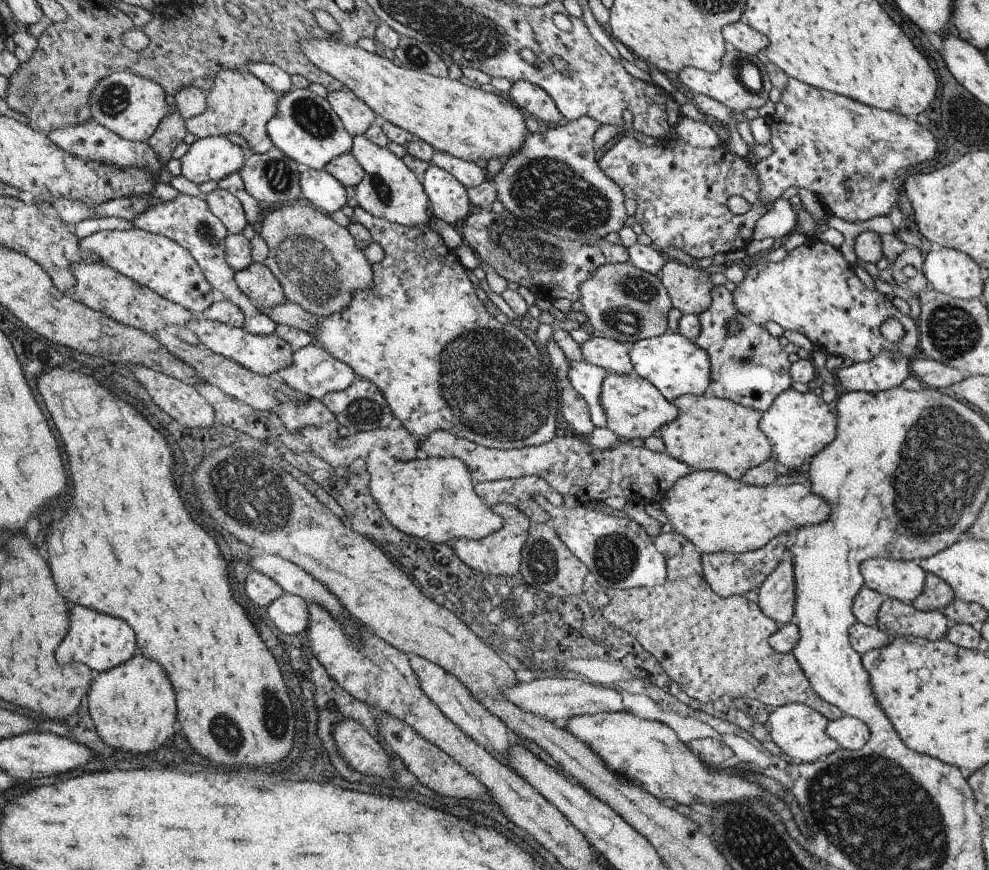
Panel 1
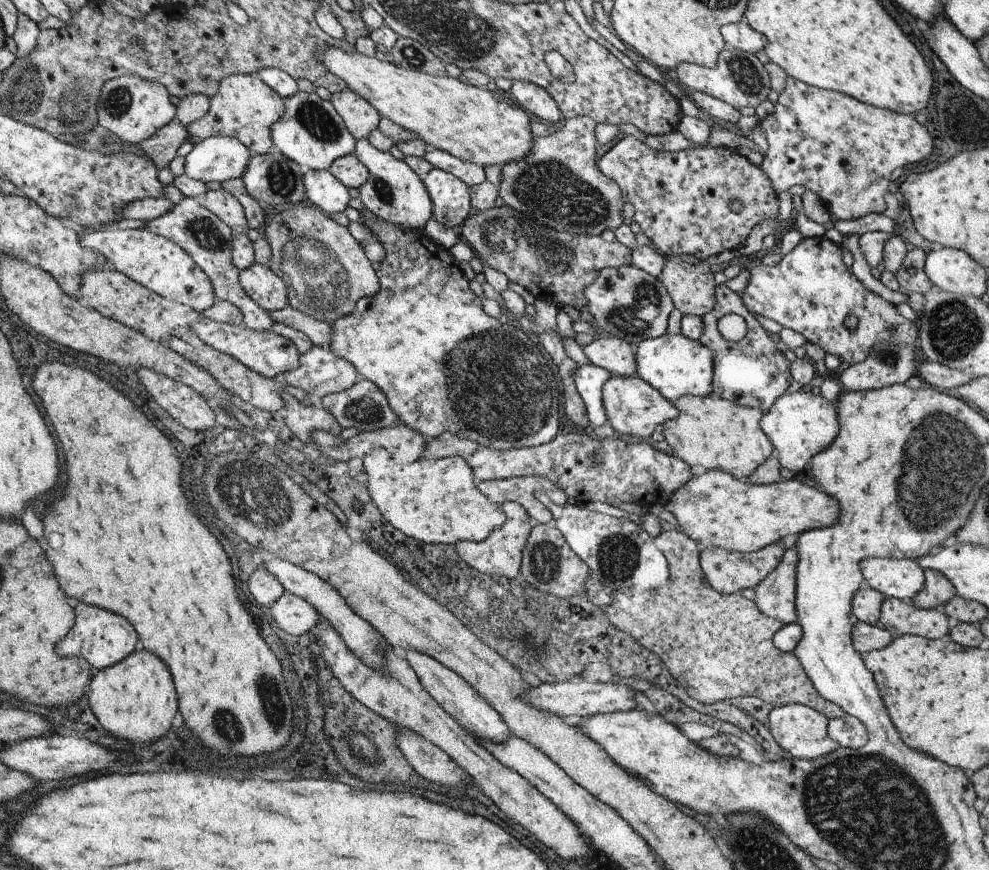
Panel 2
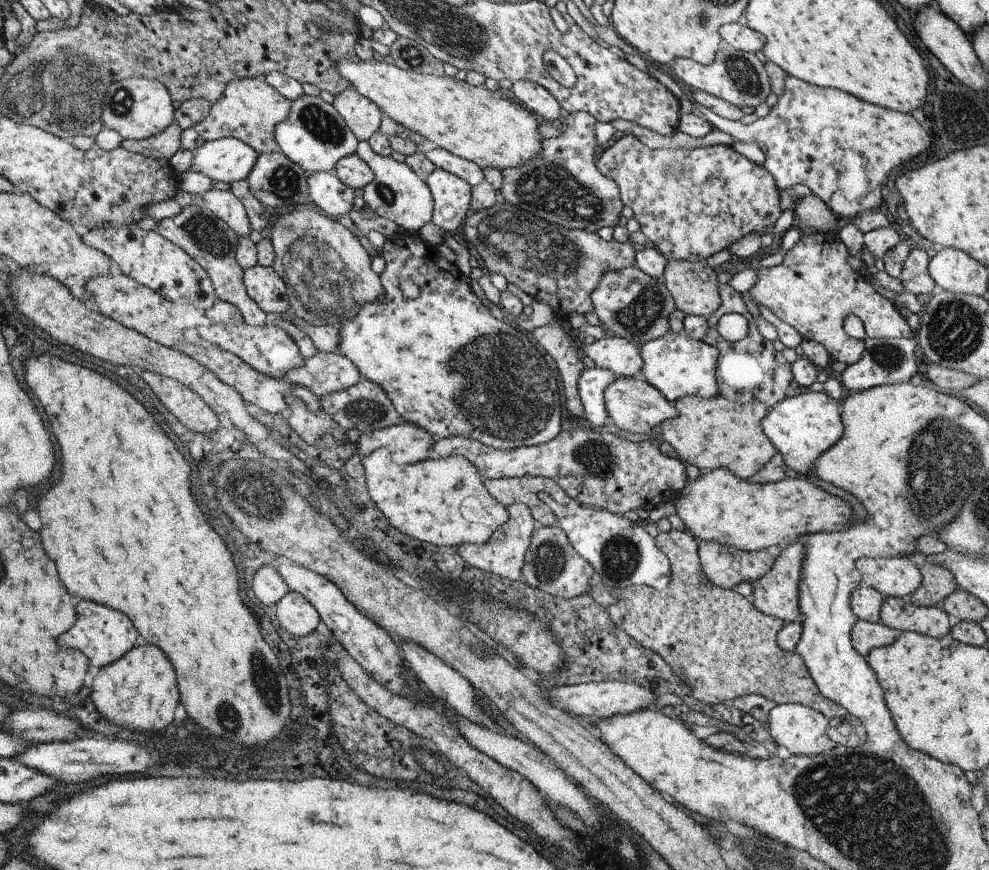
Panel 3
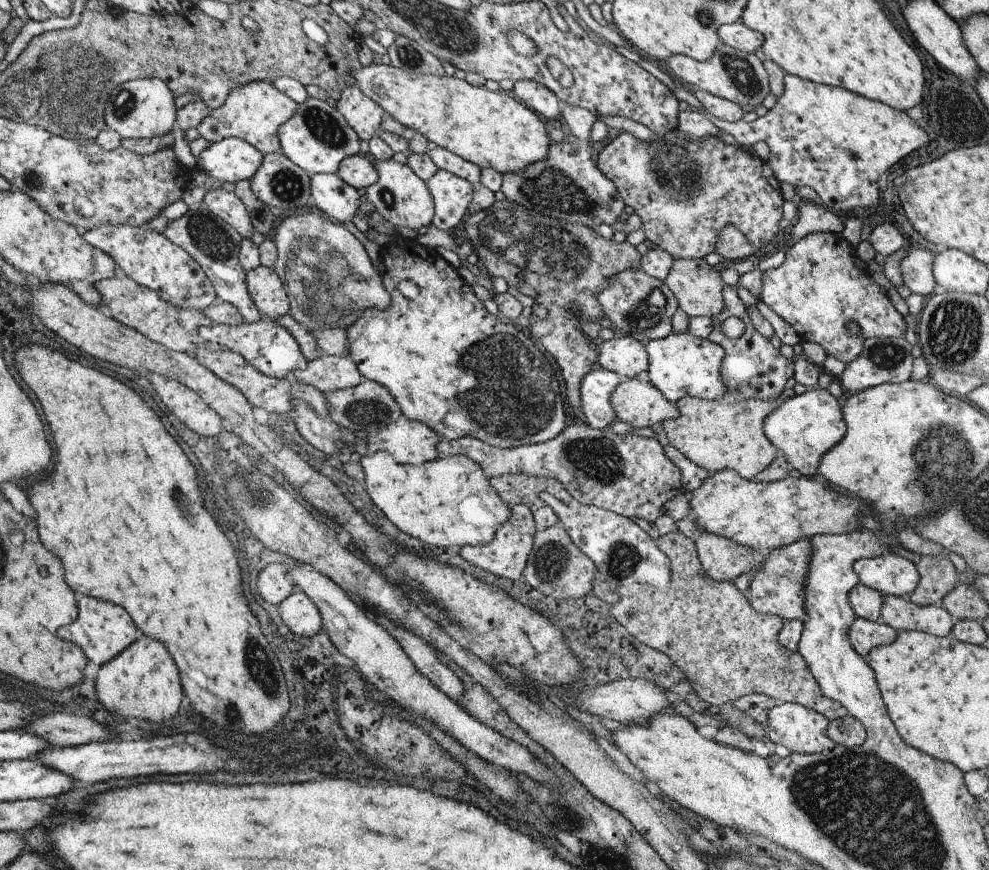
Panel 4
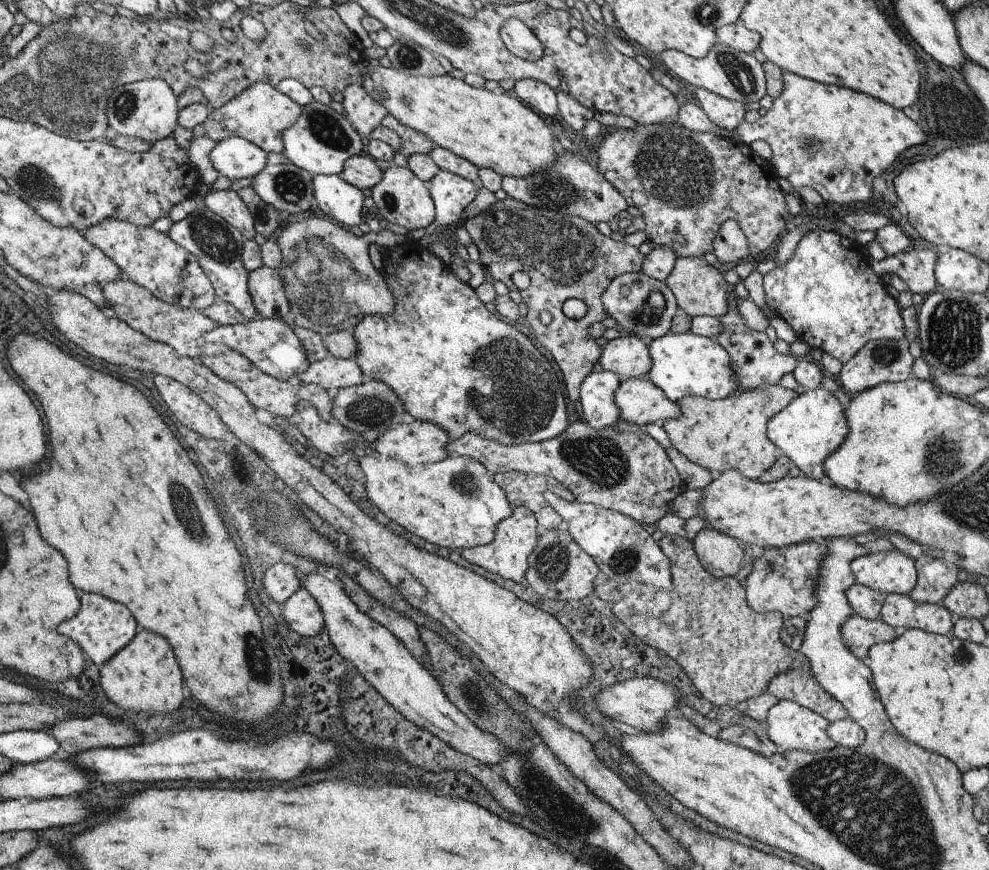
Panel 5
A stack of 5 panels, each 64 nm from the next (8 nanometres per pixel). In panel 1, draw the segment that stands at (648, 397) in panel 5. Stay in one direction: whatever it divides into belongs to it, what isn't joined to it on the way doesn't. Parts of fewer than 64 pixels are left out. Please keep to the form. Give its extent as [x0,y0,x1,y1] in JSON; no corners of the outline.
[600,373,678,438]

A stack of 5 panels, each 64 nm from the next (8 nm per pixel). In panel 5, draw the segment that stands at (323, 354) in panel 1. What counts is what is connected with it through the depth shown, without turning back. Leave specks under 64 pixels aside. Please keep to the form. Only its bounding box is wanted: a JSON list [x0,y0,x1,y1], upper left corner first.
[298,354,365,393]

